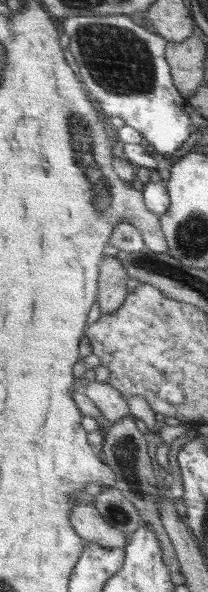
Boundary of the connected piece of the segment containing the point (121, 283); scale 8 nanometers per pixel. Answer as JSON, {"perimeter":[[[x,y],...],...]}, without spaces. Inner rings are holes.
{"perimeter":[[[109,253],[102,262],[102,274],[98,285],[97,299],[101,315],[114,312],[122,306],[128,294],[126,289],[128,280],[129,276],[126,275],[120,261]]]}

